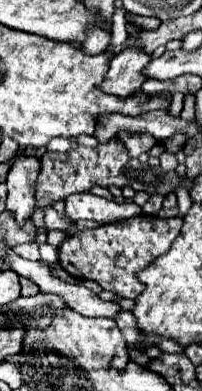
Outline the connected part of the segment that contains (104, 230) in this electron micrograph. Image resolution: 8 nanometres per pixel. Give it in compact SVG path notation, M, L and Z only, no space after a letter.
M53 207L45 209L47 231L59 229L67 233L67 239L59 245L59 263L61 267L77 279L91 279L99 283L105 291L111 291L125 299L135 299L143 285L137 279L137 273L147 267L153 259L167 253L171 243L181 231L183 217L163 219L157 215L139 215L125 221L115 221L101 225L97 229L75 229L71 221L65 221Z

